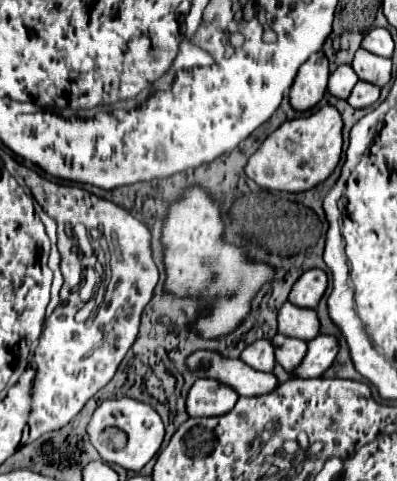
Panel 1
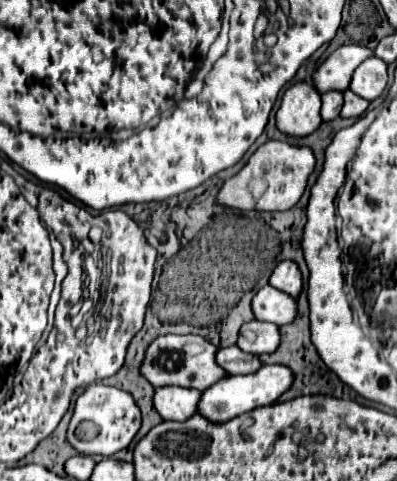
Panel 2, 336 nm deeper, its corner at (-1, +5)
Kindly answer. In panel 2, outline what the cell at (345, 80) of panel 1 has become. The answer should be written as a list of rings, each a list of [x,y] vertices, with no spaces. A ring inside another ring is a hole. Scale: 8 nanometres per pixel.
[[[330,90],[326,94],[322,94],[322,120],[332,120],[340,114],[342,108],[342,92],[340,90]]]

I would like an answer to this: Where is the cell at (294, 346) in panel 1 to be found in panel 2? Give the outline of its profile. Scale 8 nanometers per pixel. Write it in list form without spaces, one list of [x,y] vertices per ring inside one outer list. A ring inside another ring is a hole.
[[[252,320],[240,328],[238,346],[250,354],[262,354],[262,350],[276,350],[280,342],[280,328],[270,322]]]

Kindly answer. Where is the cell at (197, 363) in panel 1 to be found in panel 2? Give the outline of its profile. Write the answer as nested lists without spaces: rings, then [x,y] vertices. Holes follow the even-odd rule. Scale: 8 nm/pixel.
[[[166,334],[158,336],[146,352],[144,364],[142,364],[142,374],[150,380],[150,384],[158,386],[182,386],[182,388],[196,388],[204,392],[218,380],[226,378],[226,370],[216,362],[216,352],[218,348],[204,340],[202,336],[176,336],[176,334]]]

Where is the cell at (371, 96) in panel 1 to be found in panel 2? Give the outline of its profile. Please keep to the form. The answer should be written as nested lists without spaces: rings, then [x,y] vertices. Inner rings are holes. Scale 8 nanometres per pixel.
[[[346,90],[346,92],[344,92],[344,106],[342,106],[340,116],[342,116],[342,118],[358,118],[358,116],[362,116],[362,114],[366,112],[368,104],[370,104],[370,102],[364,100],[362,96],[354,94],[352,90]]]

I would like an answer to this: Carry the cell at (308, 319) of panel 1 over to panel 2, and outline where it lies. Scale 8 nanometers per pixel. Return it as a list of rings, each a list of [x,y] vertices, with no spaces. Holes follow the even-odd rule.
[[[264,286],[252,300],[252,310],[258,320],[272,322],[278,326],[292,324],[298,316],[298,304],[296,298],[290,294],[276,290],[272,286]]]

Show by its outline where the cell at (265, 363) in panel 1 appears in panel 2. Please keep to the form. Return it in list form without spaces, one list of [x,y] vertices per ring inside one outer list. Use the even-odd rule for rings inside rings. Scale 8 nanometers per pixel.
[[[238,346],[220,348],[216,360],[218,364],[222,364],[222,368],[226,368],[228,374],[252,374],[262,366],[256,354],[248,354]]]

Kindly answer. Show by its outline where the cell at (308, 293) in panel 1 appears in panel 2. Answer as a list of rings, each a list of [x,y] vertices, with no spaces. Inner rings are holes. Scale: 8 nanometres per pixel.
[[[292,260],[278,262],[276,270],[270,276],[270,284],[274,288],[278,288],[278,290],[282,290],[282,292],[286,292],[286,294],[290,294],[294,298],[298,298],[300,292],[302,292],[302,286],[304,286],[302,272],[300,272],[298,264],[292,262]]]

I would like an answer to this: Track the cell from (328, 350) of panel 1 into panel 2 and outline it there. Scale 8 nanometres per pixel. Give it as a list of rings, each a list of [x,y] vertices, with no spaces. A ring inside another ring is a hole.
[[[282,364],[262,366],[258,372],[246,374],[246,376],[226,376],[226,380],[220,380],[218,384],[214,384],[214,388],[208,388],[206,392],[202,392],[202,400],[198,404],[198,414],[206,416],[208,420],[214,420],[214,422],[226,422],[252,408],[274,404],[284,392],[288,392],[292,388],[292,382],[294,382],[294,372]]]

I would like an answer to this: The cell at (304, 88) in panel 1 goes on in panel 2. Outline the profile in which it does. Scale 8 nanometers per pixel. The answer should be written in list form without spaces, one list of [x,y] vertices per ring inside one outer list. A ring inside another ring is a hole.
[[[310,82],[292,84],[276,112],[276,126],[290,136],[308,136],[320,126],[320,94]]]

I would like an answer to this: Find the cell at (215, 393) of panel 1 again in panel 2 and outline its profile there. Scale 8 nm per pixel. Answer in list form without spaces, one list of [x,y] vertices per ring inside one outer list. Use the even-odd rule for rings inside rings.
[[[156,388],[154,406],[164,420],[188,420],[198,412],[198,402],[202,392],[194,392],[192,388]]]

